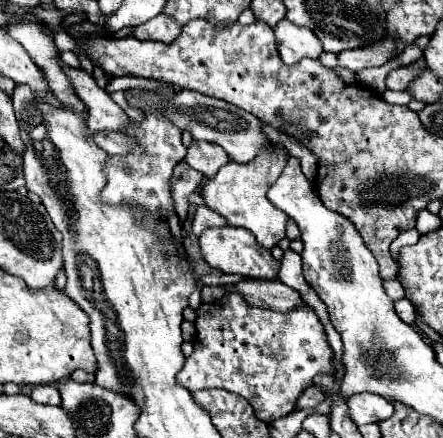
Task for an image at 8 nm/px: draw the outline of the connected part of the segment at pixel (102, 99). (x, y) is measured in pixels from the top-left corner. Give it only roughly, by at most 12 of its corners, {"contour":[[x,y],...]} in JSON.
{"contour":[[63,62],[89,130],[121,130],[129,116],[91,74]]}

